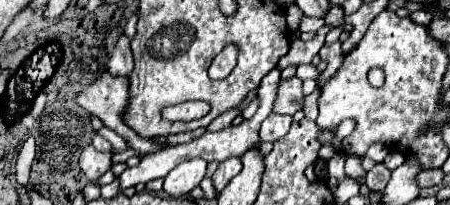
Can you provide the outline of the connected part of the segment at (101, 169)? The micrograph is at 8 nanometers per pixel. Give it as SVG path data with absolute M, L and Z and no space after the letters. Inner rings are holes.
M89 144L89 146L85 146L85 148L81 150L79 168L81 168L81 172L83 172L91 182L95 182L101 174L105 174L105 172L111 168L111 154L109 154L109 152L99 152L99 150L95 150L95 148Z

